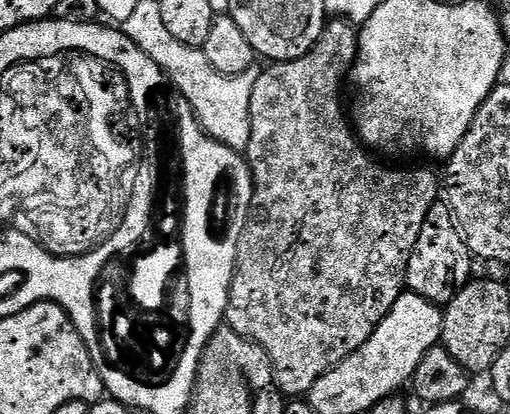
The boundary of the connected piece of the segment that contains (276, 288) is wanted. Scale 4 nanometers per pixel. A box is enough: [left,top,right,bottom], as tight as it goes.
[225,18,443,398]

